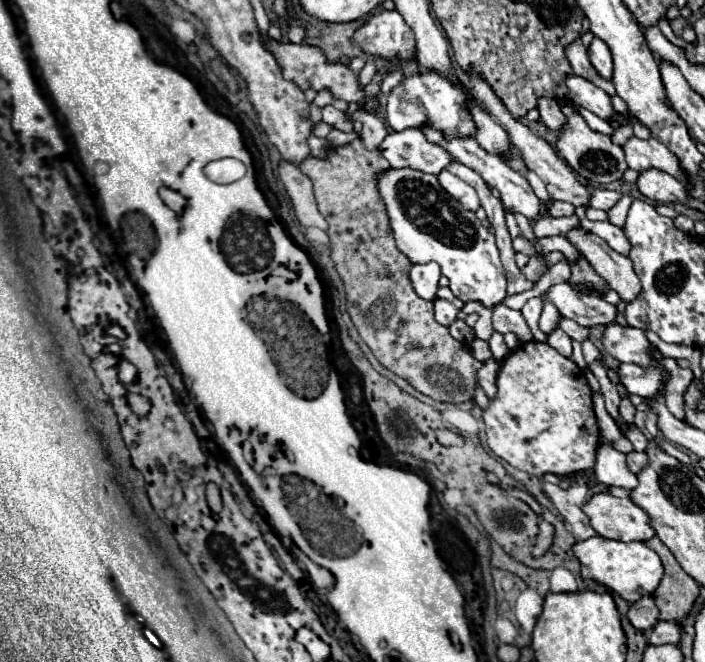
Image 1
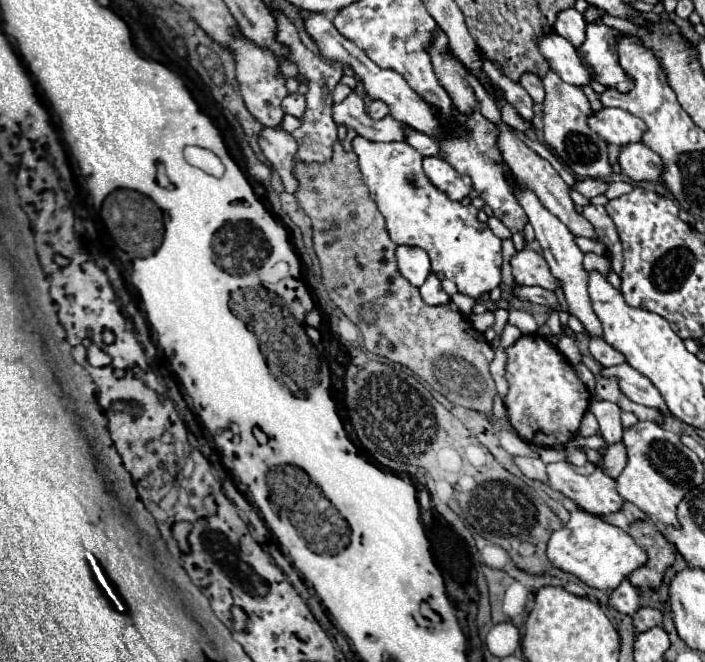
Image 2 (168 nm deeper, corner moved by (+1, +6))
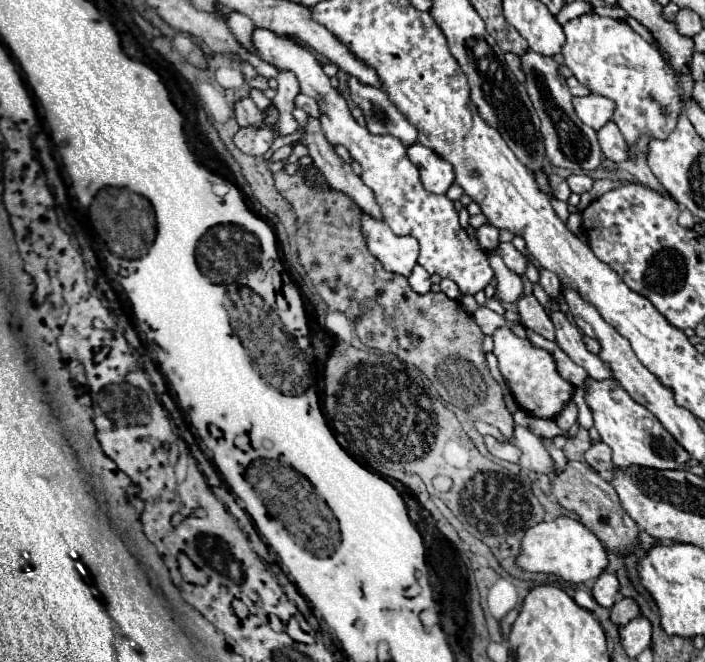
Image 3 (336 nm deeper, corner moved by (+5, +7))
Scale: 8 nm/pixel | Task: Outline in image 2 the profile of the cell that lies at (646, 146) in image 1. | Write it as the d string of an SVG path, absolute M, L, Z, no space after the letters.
M605 107L603 111L593 113L593 117L589 119L589 127L607 143L615 143L621 147L627 143L639 143L643 131L647 131L647 127L643 127L643 123L639 123L639 119L635 119L631 113L613 107Z

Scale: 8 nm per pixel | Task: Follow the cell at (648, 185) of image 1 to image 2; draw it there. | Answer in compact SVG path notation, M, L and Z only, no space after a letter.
M643 143L625 145L619 155L619 165L631 181L653 181L663 183L661 175L667 171L665 163Z

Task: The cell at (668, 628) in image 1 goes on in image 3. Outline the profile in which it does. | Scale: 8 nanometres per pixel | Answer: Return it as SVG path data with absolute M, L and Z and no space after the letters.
M619 598L611 610L611 622L617 626L625 626L629 620L639 616L639 606L633 598Z

